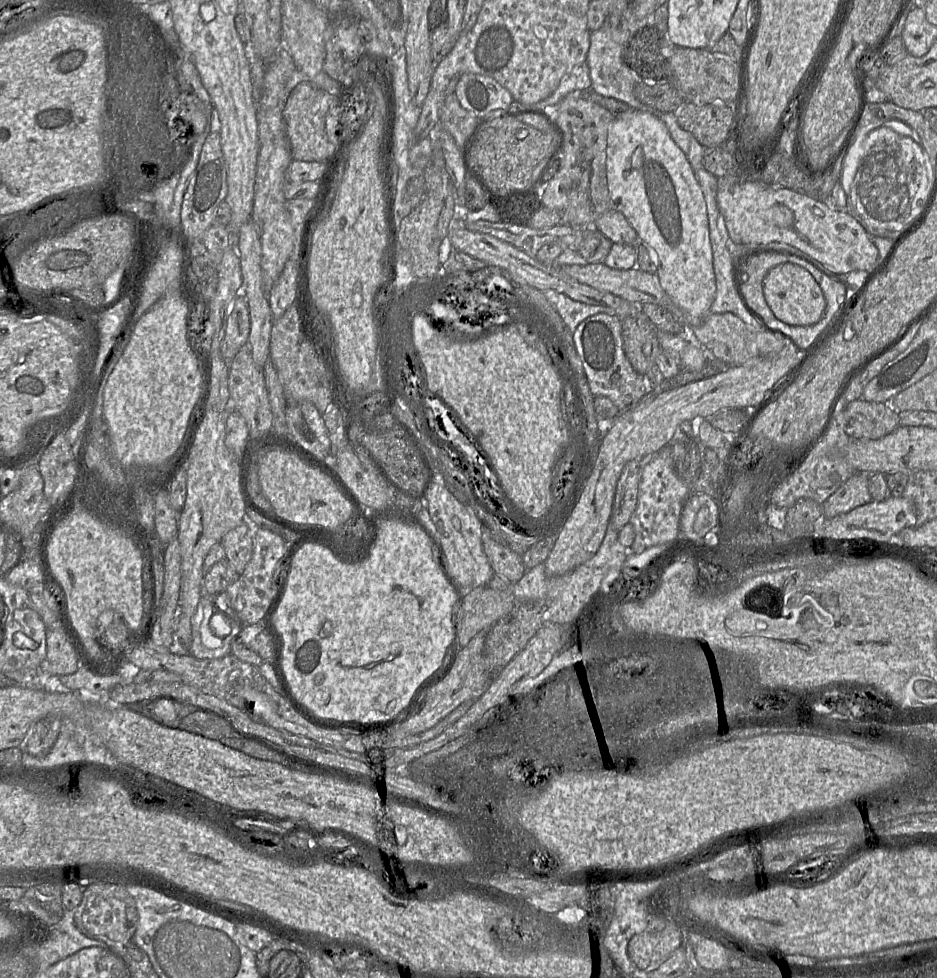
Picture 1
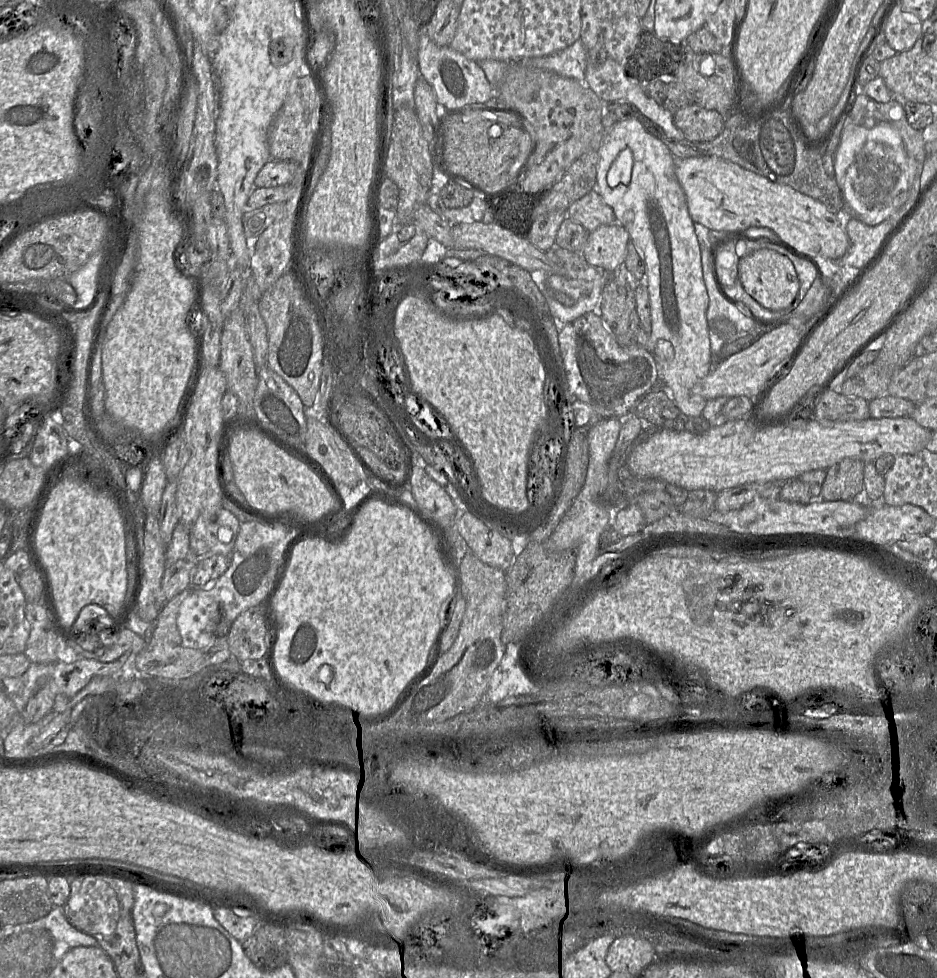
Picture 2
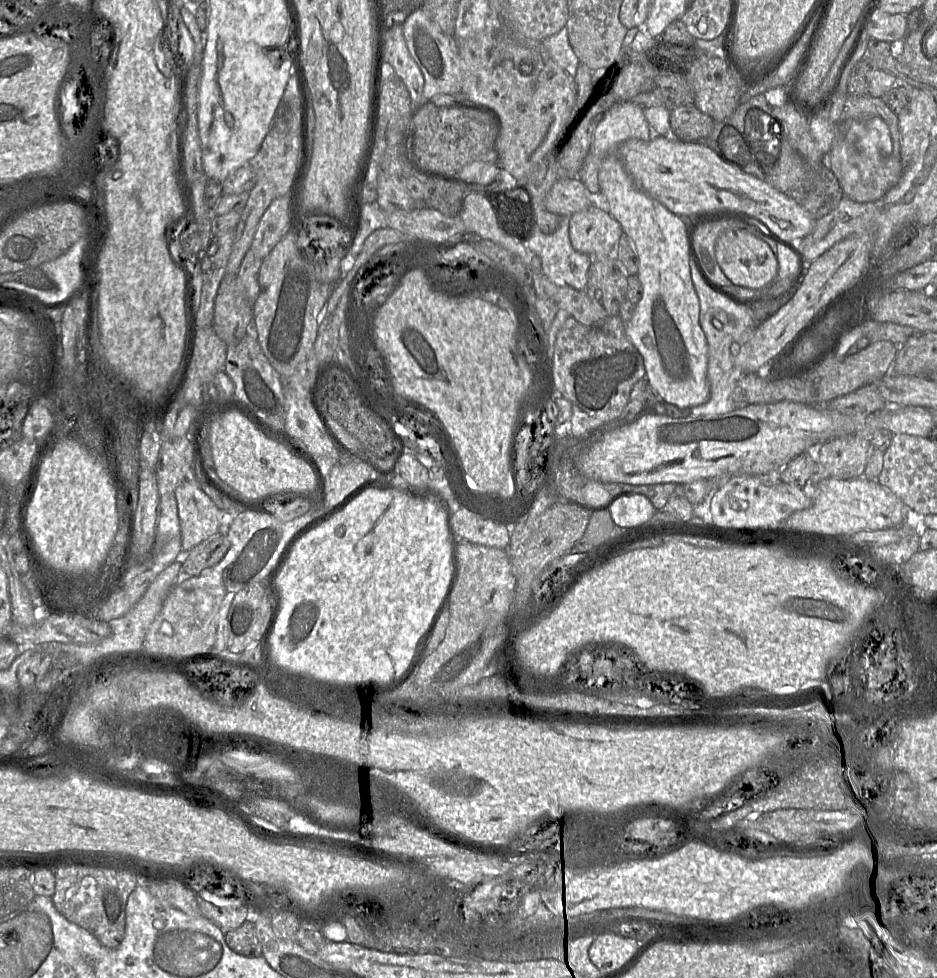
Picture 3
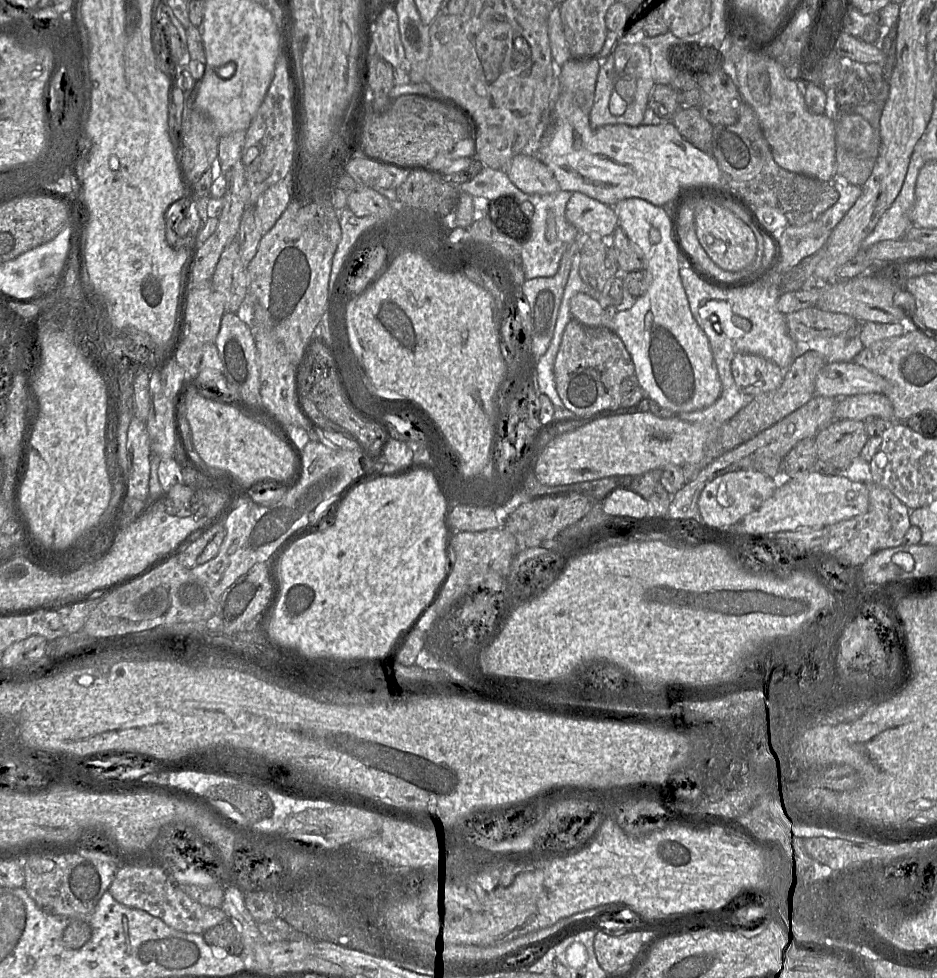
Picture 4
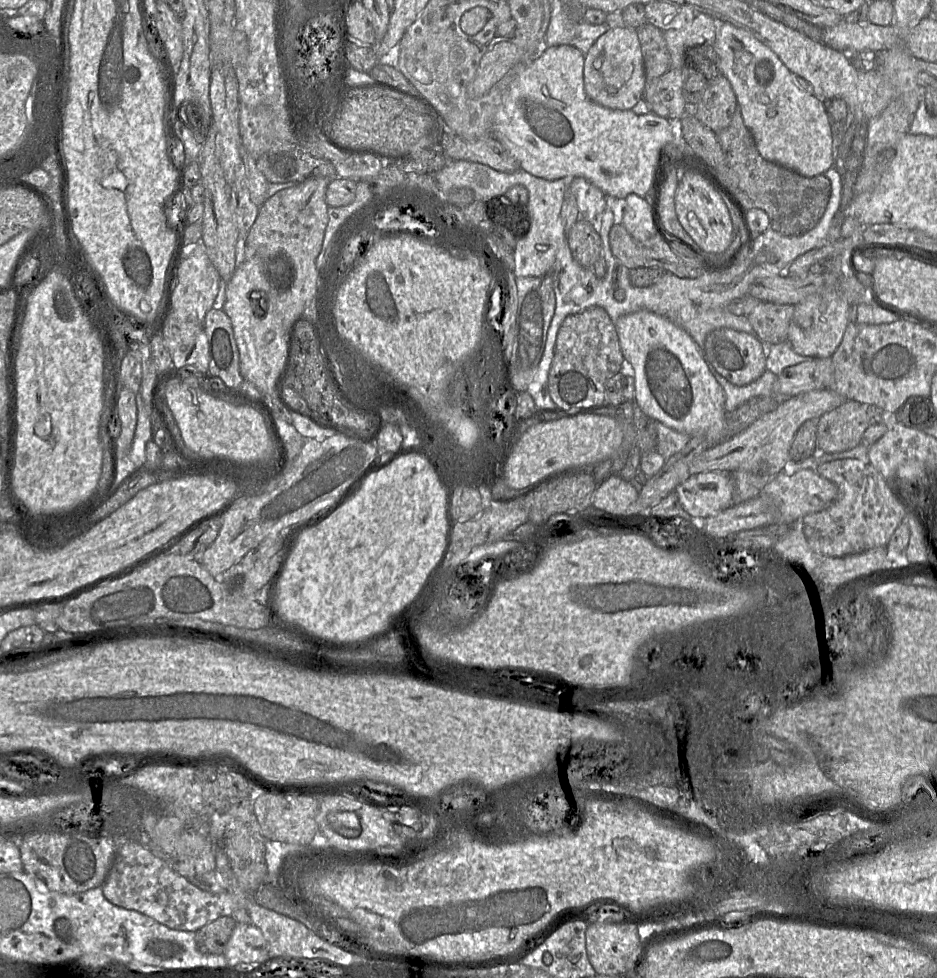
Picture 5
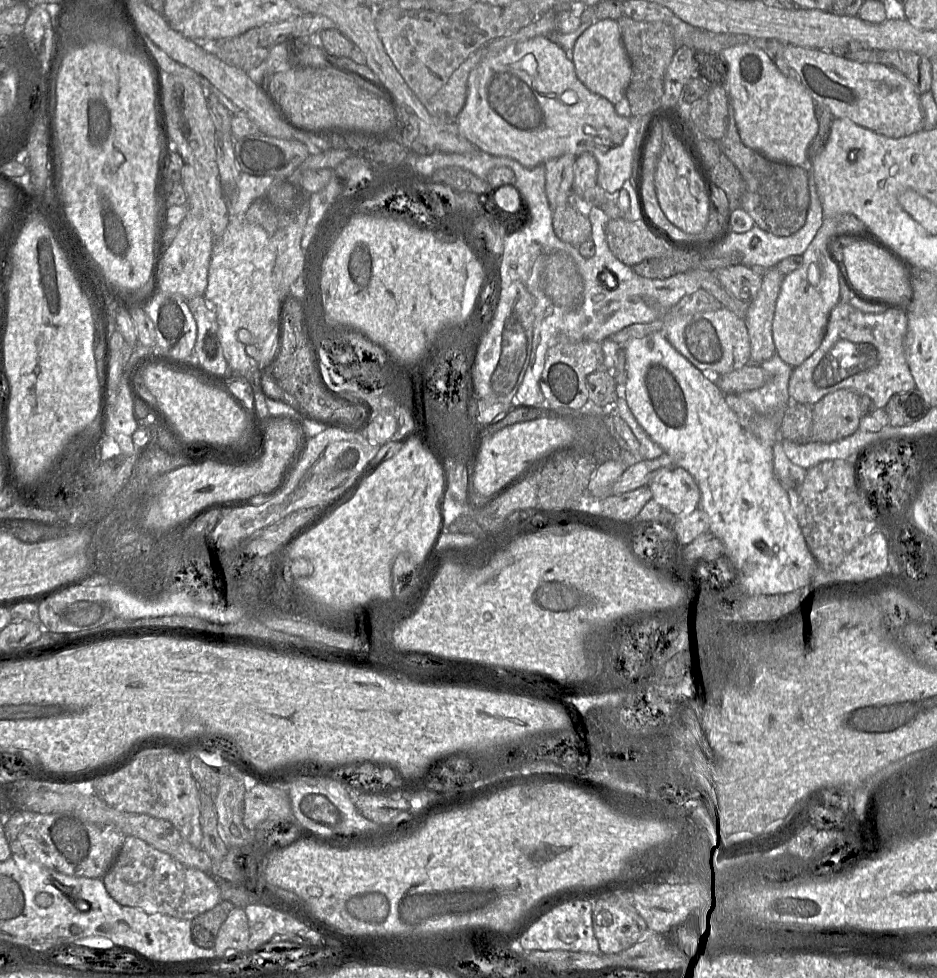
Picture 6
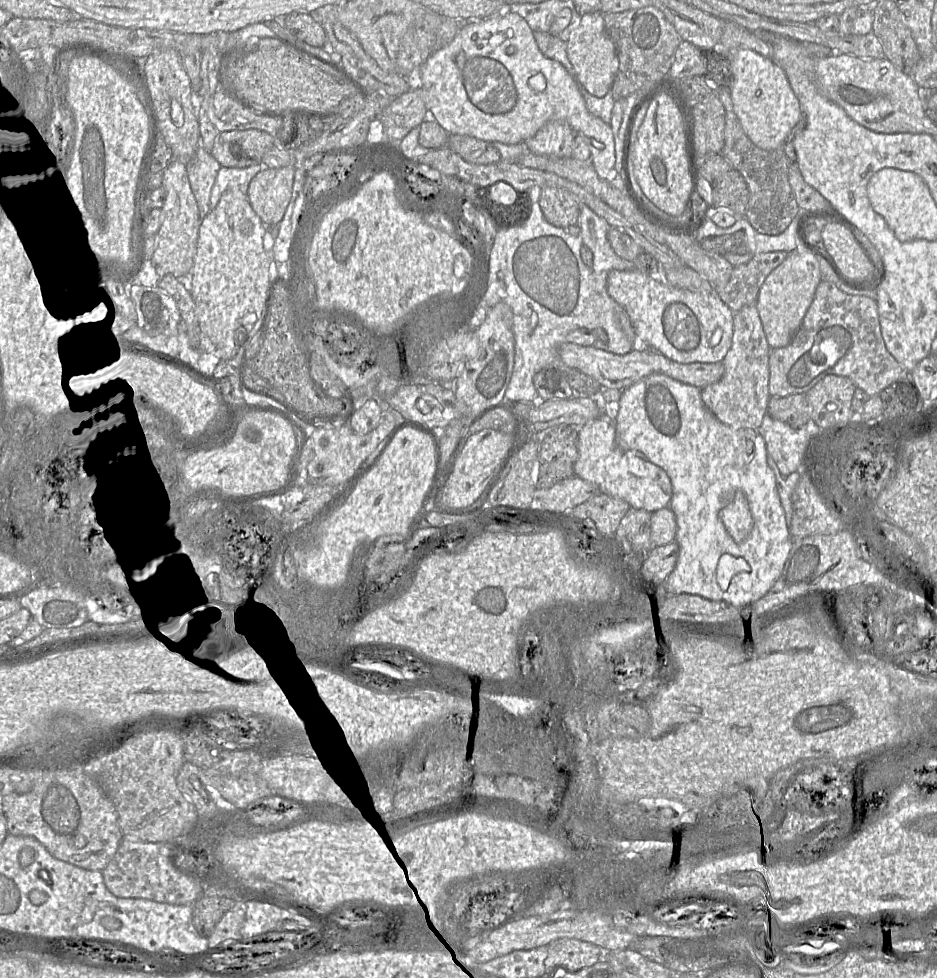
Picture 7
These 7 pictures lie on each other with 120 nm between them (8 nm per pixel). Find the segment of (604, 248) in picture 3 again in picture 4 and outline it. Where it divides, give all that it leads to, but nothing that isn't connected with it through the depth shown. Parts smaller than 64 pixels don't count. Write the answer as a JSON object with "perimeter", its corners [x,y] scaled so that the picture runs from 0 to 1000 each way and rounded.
{"perimeter":[[[609,196],[604,223],[623,242],[652,242],[661,230],[654,211],[619,196]]]}

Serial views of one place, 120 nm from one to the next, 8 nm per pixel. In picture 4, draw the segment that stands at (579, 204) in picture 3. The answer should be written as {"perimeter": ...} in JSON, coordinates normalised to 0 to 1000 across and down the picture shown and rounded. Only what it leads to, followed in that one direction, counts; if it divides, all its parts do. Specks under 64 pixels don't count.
{"perimeter":[[[550,158],[540,177],[562,198],[581,199],[598,194],[590,176],[571,158]]]}

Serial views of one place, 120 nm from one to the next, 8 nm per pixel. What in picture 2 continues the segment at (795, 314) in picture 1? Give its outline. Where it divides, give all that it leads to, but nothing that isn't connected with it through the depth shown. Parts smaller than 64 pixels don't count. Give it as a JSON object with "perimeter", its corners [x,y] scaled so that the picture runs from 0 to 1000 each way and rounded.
{"perimeter":[[[810,255],[792,263],[788,269],[788,285],[798,302],[836,328],[859,304],[853,303],[855,292],[844,266],[823,255]]]}

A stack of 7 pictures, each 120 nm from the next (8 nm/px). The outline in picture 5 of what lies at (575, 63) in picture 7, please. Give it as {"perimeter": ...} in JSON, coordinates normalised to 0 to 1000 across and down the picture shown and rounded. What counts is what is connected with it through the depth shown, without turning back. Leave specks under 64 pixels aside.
{"perimeter":[[[650,28],[623,55],[622,82],[629,101],[641,108],[674,112],[688,94],[688,71],[683,43],[671,28]]]}

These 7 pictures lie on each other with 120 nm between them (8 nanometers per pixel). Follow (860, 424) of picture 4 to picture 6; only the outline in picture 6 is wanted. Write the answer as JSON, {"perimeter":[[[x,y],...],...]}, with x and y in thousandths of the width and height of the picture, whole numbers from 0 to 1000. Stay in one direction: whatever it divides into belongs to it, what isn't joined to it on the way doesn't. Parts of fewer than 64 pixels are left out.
{"perimeter":[[[896,398],[880,404],[866,415],[866,451],[887,453],[911,444],[918,435],[917,404]]]}

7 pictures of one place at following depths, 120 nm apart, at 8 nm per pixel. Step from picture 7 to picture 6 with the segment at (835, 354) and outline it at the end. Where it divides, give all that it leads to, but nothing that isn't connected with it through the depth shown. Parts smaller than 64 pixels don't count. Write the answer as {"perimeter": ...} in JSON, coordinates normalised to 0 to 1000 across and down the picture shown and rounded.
{"perimeter":[[[895,309],[885,322],[882,339],[873,357],[855,373],[845,377],[841,391],[843,411],[867,415],[885,402],[904,398],[916,404],[926,405],[935,417],[943,418],[953,404],[978,397],[966,365],[965,348],[968,335],[966,319],[943,316],[938,321],[922,320],[906,310]]]}

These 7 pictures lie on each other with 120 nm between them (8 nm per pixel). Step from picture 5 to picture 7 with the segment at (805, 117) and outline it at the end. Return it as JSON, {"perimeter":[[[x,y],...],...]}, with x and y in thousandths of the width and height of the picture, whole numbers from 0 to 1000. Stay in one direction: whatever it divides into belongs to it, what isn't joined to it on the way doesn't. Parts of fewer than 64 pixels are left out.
{"perimeter":[[[788,50],[776,55],[780,69],[778,93],[784,116],[801,144],[816,153],[836,152],[847,130],[856,121],[852,100],[834,69],[824,60],[800,51]]]}

